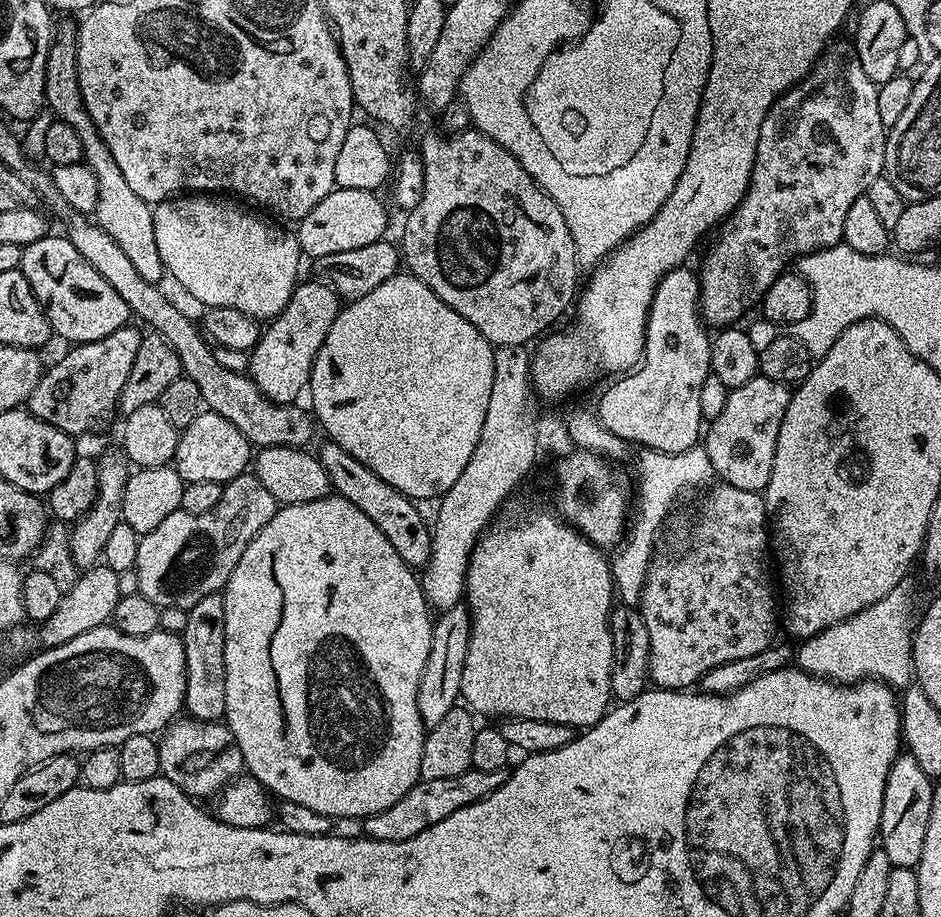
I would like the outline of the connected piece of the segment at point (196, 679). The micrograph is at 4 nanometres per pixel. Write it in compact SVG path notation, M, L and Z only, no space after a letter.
M220 592L206 594L188 609L182 637L186 650L186 694L183 711L194 720L219 721L226 710L226 610Z

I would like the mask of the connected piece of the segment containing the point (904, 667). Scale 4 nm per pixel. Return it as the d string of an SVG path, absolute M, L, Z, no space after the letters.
M901 586L890 590L886 598L866 606L866 610L858 610L850 618L830 626L825 632L810 636L795 649L794 664L812 676L823 676L841 684L855 684L861 680L882 680L893 690L903 690L913 683L912 670L912 633L914 631L914 616L912 620L912 596L907 587Z

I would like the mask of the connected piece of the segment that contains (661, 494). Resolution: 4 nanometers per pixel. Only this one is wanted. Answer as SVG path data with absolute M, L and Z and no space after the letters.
M702 446L691 448L682 454L647 450L640 450L637 453L632 464L636 467L636 484L640 487L640 493L637 496L635 493L634 496L634 519L627 529L624 543L610 560L612 583L618 589L619 599L621 596L624 599L621 601L628 606L639 601L640 591L648 573L648 563L652 561L654 549L657 547L656 535L660 532L660 523L667 518L668 511L675 506L676 499L683 492L690 491L695 484L707 485L714 476L710 458Z

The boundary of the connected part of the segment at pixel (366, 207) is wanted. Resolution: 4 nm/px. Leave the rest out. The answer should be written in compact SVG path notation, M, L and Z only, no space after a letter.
M333 188L318 206L310 210L295 225L296 240L308 256L323 258L330 254L342 254L342 250L358 250L358 246L370 246L385 239L388 228L388 212L375 191Z

